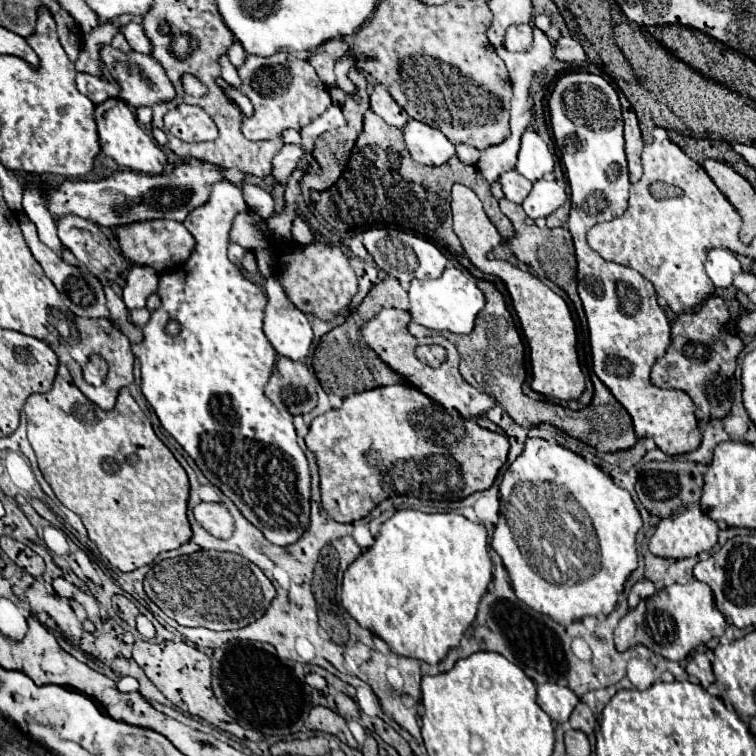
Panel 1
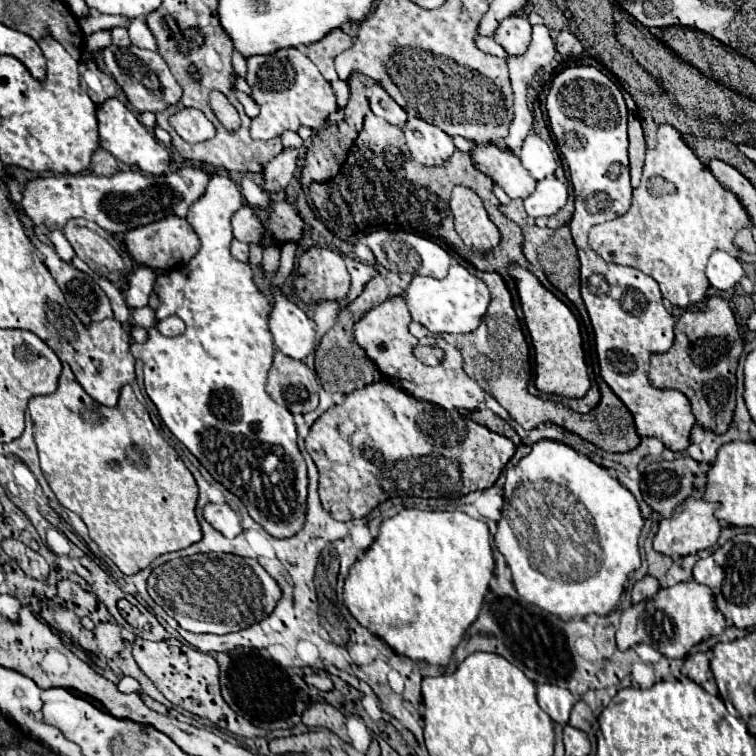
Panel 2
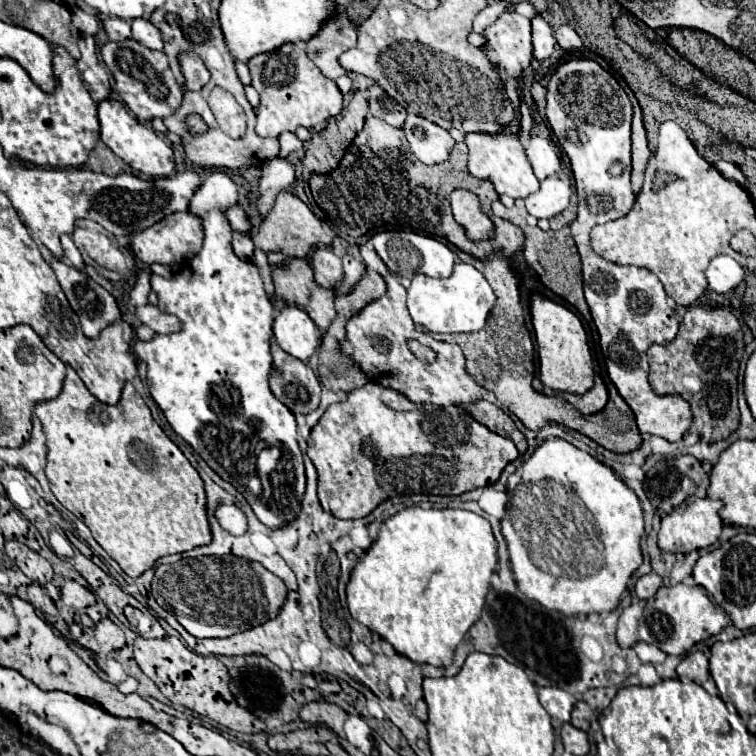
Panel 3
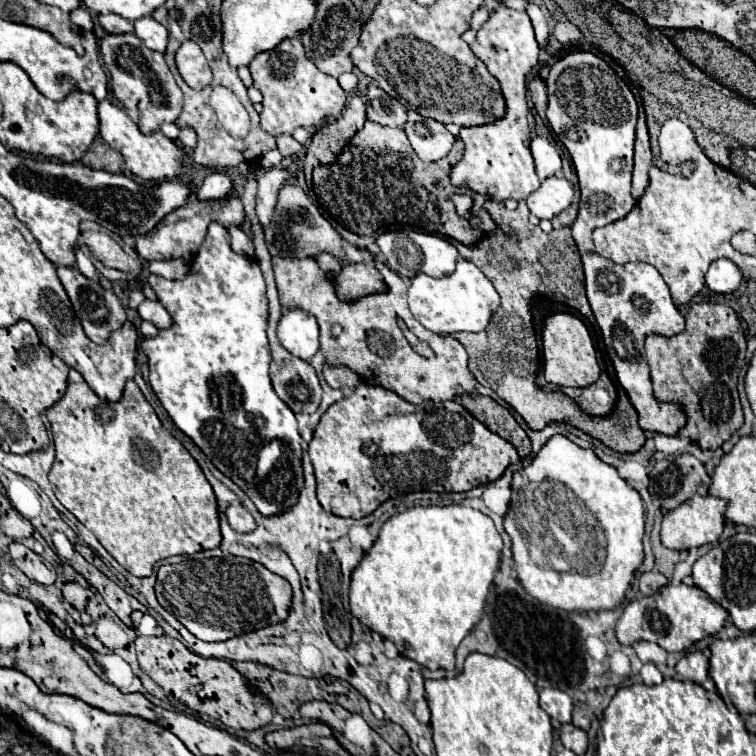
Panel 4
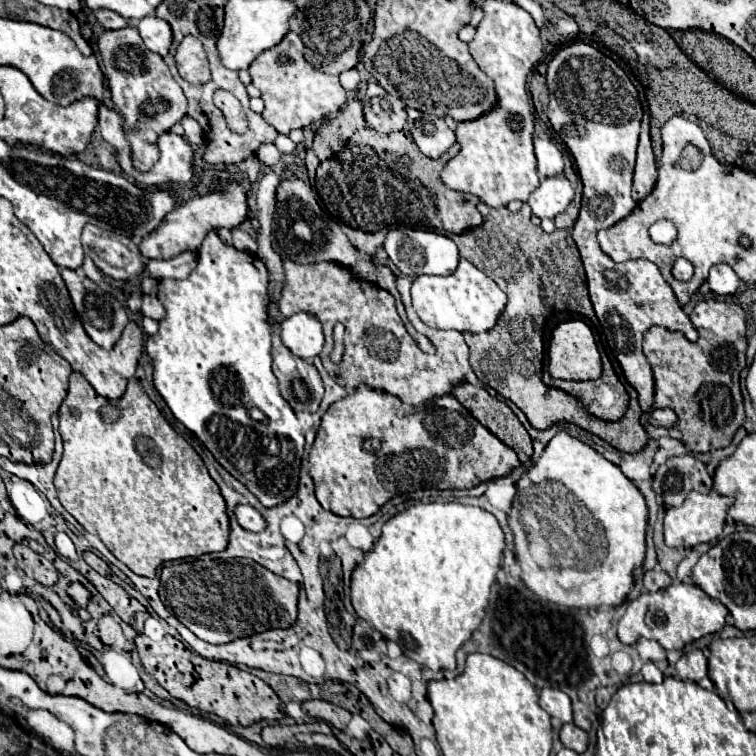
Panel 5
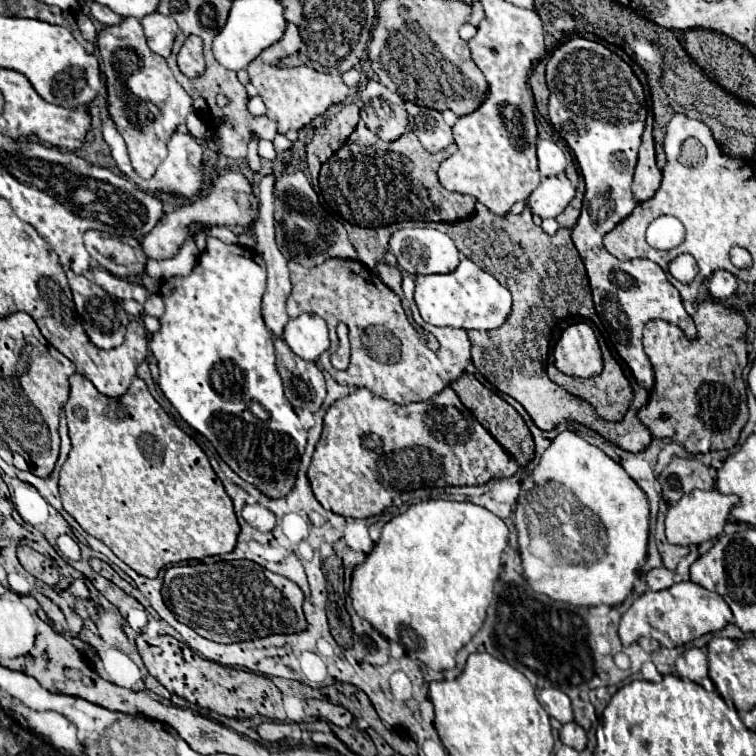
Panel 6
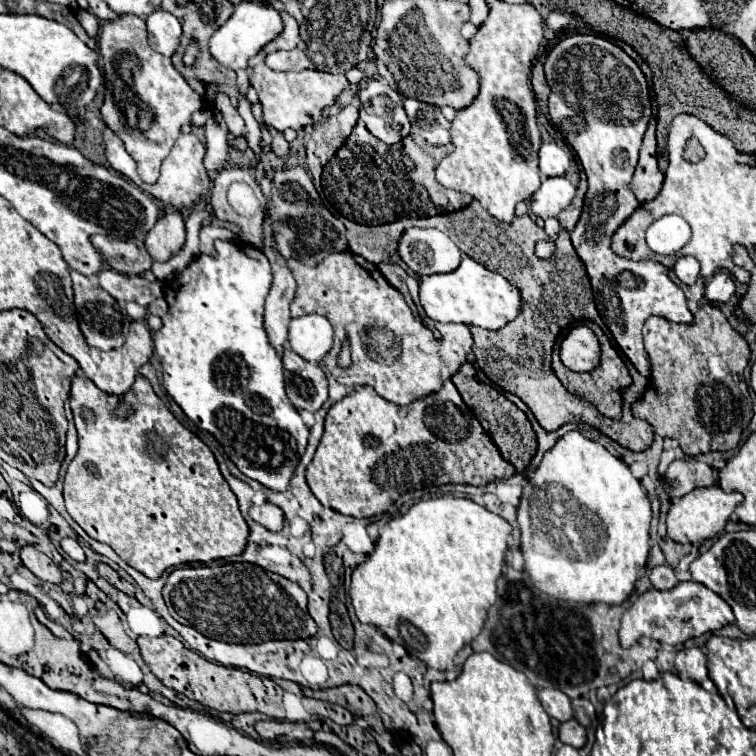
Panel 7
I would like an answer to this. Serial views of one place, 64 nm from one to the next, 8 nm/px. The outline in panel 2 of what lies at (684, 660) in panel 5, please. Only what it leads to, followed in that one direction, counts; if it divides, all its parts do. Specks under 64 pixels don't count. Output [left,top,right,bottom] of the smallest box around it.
[682,652,712,684]

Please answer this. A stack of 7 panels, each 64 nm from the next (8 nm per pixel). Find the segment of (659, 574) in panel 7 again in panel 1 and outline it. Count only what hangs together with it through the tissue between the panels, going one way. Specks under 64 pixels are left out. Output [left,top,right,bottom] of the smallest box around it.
[628,580,656,608]

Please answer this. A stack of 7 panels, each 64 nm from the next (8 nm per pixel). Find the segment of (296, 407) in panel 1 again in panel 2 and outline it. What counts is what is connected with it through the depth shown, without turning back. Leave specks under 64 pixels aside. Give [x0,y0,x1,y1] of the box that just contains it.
[266,350,320,414]

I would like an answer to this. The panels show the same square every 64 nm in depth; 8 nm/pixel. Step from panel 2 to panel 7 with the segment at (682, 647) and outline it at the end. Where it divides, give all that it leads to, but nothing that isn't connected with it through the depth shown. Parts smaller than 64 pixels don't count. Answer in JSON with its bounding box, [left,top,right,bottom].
[620,582,734,648]

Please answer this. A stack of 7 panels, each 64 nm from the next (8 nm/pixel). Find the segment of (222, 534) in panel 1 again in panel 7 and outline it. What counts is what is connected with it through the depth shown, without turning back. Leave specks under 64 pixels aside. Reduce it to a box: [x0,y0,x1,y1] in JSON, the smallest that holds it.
[250,502,286,532]

